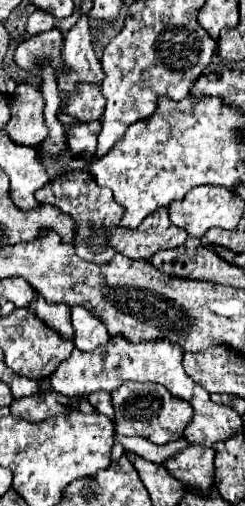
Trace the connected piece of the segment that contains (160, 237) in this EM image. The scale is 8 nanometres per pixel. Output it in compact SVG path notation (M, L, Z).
M68 173L62 175L50 183L46 183L42 189L36 191L38 203L54 205L62 213L70 215L76 223L76 235L74 235L74 249L80 259L92 261L92 263L108 263L116 253L126 255L128 259L142 259L148 261L154 253L162 249L178 247L186 241L188 233L184 229L172 227L168 219L168 209L156 209L152 213L152 219L144 219L136 229L124 229L120 225L120 217L124 215L124 209L116 205L112 191L96 185L96 181L90 177L90 173Z

